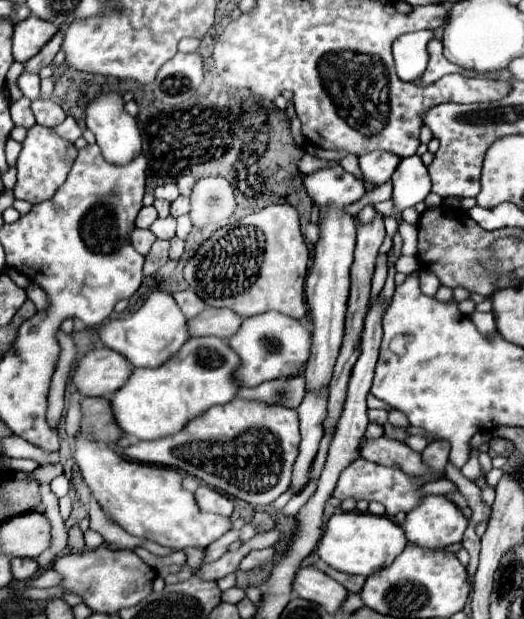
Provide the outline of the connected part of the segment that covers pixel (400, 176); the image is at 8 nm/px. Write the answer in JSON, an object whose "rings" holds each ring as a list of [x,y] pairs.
{"rings":[[[418,155],[402,159],[402,163],[392,175],[392,183],[394,183],[392,201],[398,211],[414,207],[418,201],[424,201],[424,197],[430,193],[430,177],[426,165]]]}

